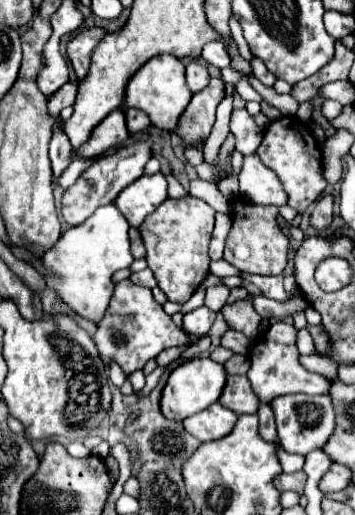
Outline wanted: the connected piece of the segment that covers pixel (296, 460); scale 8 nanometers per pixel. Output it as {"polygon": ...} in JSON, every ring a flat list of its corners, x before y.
{"polygon":[[282,448,278,450,278,458,280,458,280,464,282,464,284,472,298,472,298,470,302,470,302,466,304,466,304,456,288,454,288,452,284,452]]}

